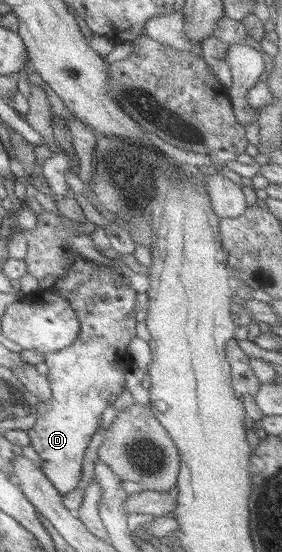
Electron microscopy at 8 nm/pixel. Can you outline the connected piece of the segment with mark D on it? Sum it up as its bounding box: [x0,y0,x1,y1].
[26,260,136,495]

